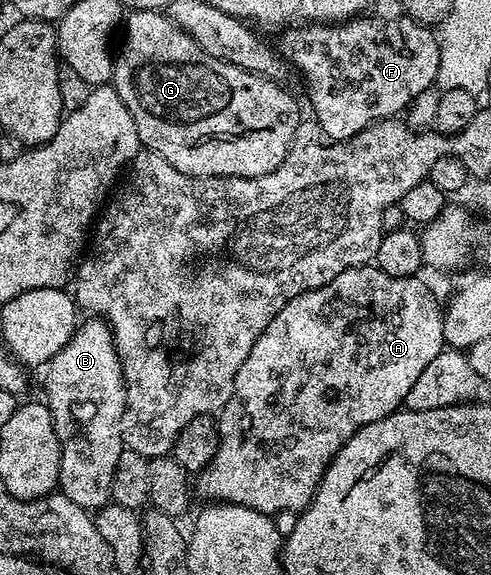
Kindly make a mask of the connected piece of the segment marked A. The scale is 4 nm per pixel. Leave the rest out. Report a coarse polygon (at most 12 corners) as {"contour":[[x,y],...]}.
{"contour":[[414,276],[289,300],[218,411],[198,497],[306,510],[445,349]]}

